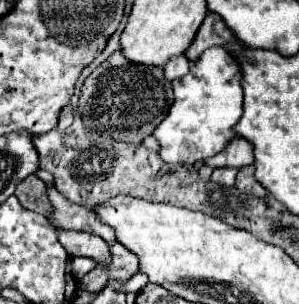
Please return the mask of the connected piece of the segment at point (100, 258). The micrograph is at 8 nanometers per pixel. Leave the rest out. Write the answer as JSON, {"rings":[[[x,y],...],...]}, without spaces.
{"rings":[[[59,229],[59,241],[69,257],[89,257],[95,263],[109,263],[109,245],[97,235]]]}

